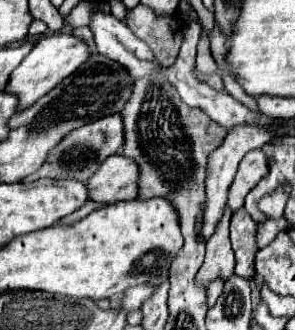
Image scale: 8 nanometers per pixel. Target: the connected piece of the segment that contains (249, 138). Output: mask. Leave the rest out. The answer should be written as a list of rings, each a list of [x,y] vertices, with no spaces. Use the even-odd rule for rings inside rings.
[[[237,126],[231,128],[231,132],[227,132],[223,144],[211,152],[209,156],[209,164],[207,164],[207,204],[205,204],[205,216],[203,216],[203,228],[201,228],[201,236],[207,240],[213,232],[217,222],[221,220],[225,202],[227,202],[227,190],[237,174],[237,166],[241,162],[241,158],[253,150],[253,148],[261,148],[265,142],[275,140],[275,134],[269,128],[257,128],[257,126]]]

